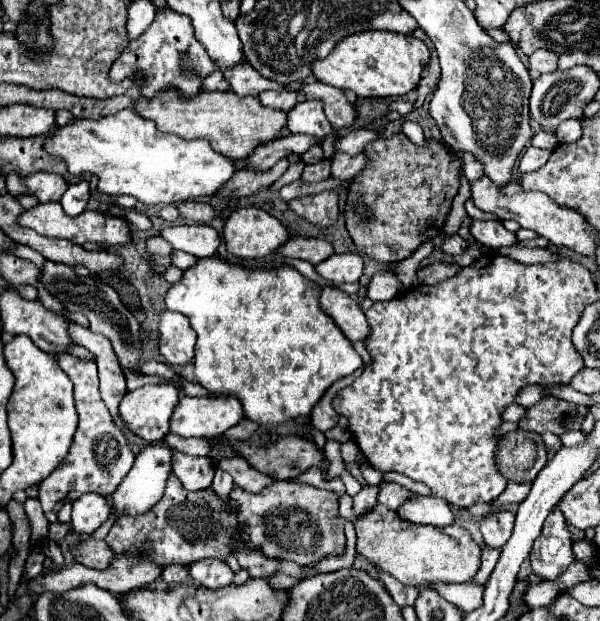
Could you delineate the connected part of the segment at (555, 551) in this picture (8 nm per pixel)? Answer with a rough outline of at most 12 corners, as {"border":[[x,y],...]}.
{"border":[[559,508],[531,548],[533,574],[553,580],[575,562],[573,534]]}

